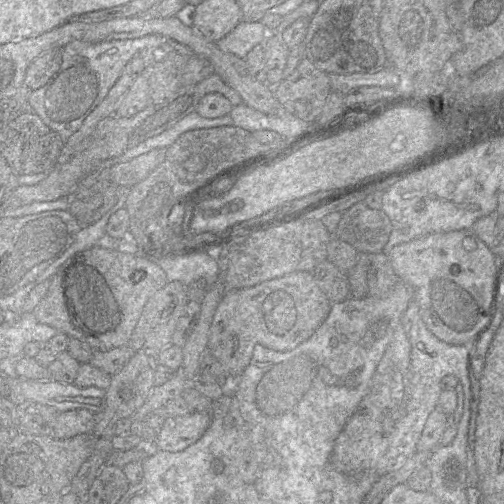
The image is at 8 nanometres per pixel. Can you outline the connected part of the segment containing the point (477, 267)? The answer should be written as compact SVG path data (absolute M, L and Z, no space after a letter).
M472 229L429 234L395 246L388 254L397 276L412 287L425 326L439 340L470 345L487 326L497 257Z

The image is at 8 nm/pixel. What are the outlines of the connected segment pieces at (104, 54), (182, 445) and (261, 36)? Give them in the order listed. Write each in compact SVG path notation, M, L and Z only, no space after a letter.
M146 35L98 43L72 41L62 47L64 56L61 71L46 86L33 90L29 103L43 121L67 143L68 138L81 129L85 120L107 97L127 63L143 49L158 48L167 40L161 35Z
M191 412L185 416L168 417L156 440L159 450L180 452L198 442L211 428L214 416L210 412Z
M242 21L229 35L216 42L222 49L245 59L265 39L268 33L270 33L270 29L262 21Z

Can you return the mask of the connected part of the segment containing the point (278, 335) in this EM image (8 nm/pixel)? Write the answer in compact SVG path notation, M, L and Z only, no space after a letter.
M308 271L292 272L246 289L229 290L220 301L212 321L208 342L209 352L235 378L240 377L250 365L257 345L279 352L295 349L308 340L323 324L333 304L319 287L313 272Z

